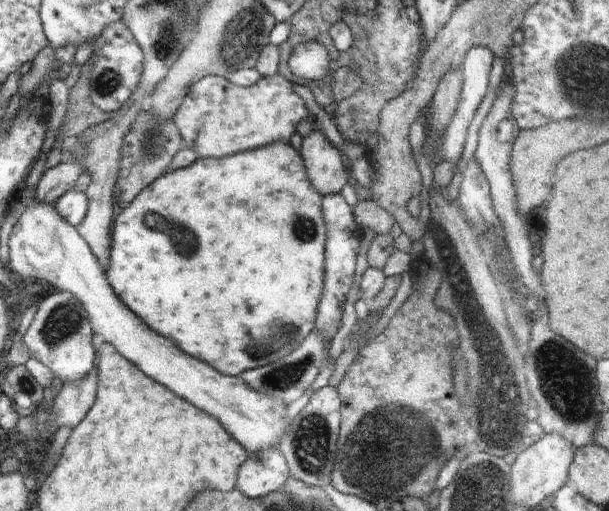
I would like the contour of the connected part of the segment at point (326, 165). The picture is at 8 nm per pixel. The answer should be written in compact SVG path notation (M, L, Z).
M320 129L302 139L300 154L309 181L321 195L341 192L343 185L352 182L341 162L340 151Z

